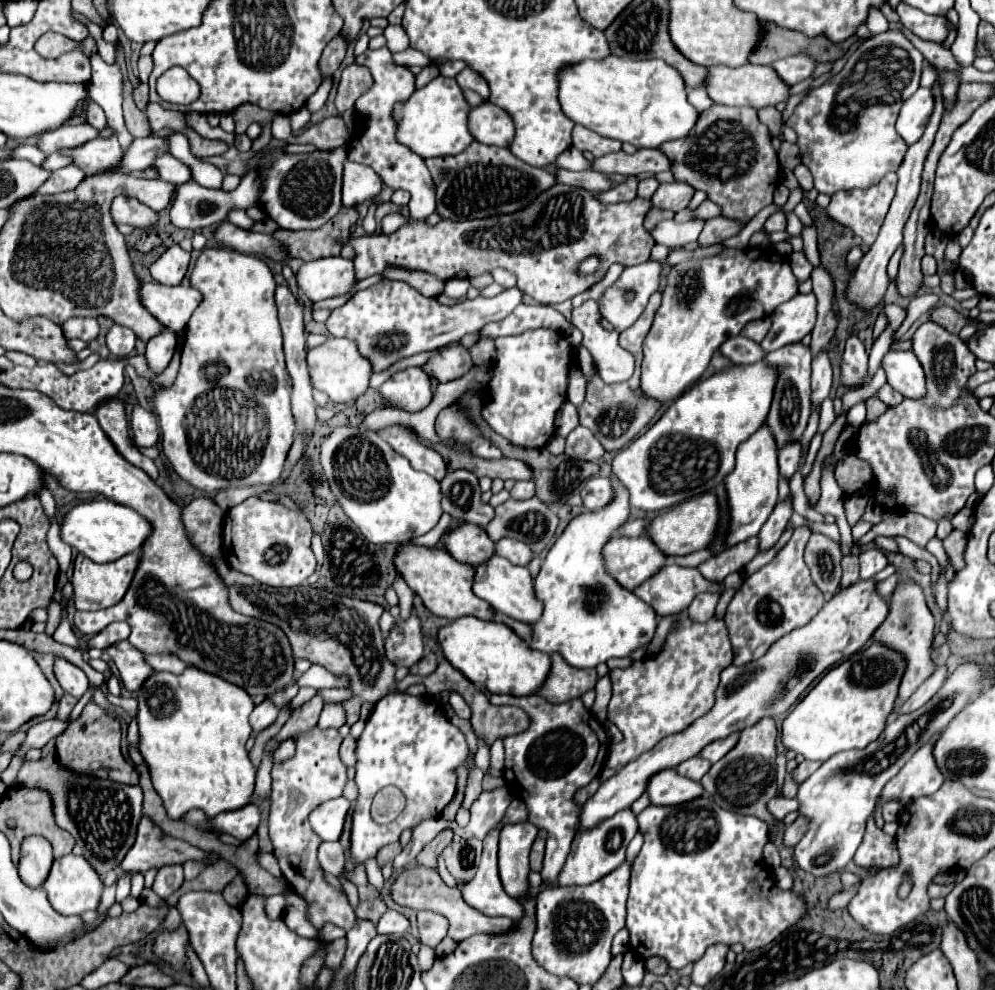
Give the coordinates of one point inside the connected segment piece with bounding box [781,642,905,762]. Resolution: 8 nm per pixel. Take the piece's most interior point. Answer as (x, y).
(848, 708)

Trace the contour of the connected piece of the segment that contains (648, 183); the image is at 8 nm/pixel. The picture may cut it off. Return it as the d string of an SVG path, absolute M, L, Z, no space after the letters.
M653 178L641 180L641 182L639 182L639 196L641 196L641 198L651 198L653 192L657 190L657 186L659 186L659 182L653 180Z

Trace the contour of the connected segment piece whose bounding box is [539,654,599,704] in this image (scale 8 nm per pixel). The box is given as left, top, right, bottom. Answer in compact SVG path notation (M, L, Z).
M551 654L553 666L549 672L549 678L545 686L539 690L541 696L545 696L549 702L565 702L573 698L581 698L585 692L593 690L599 676L597 670L579 670L569 664L559 654Z

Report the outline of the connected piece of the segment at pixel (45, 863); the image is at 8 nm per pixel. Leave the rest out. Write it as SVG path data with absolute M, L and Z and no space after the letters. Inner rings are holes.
M29 836L21 844L21 862L19 876L31 888L41 888L47 880L53 864L51 842L41 836Z

